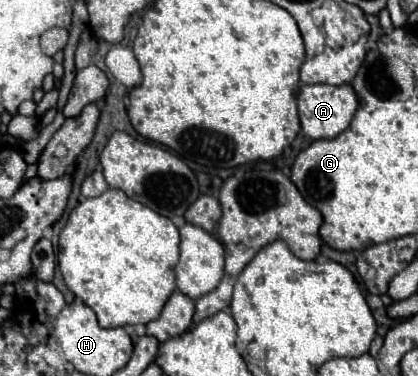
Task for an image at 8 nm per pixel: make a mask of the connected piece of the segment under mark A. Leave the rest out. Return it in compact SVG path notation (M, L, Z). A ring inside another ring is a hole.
M317 83L317 85L301 85L297 105L305 135L309 135L311 139L333 139L349 127L349 121L359 103L357 103L357 93L349 83L345 85Z

